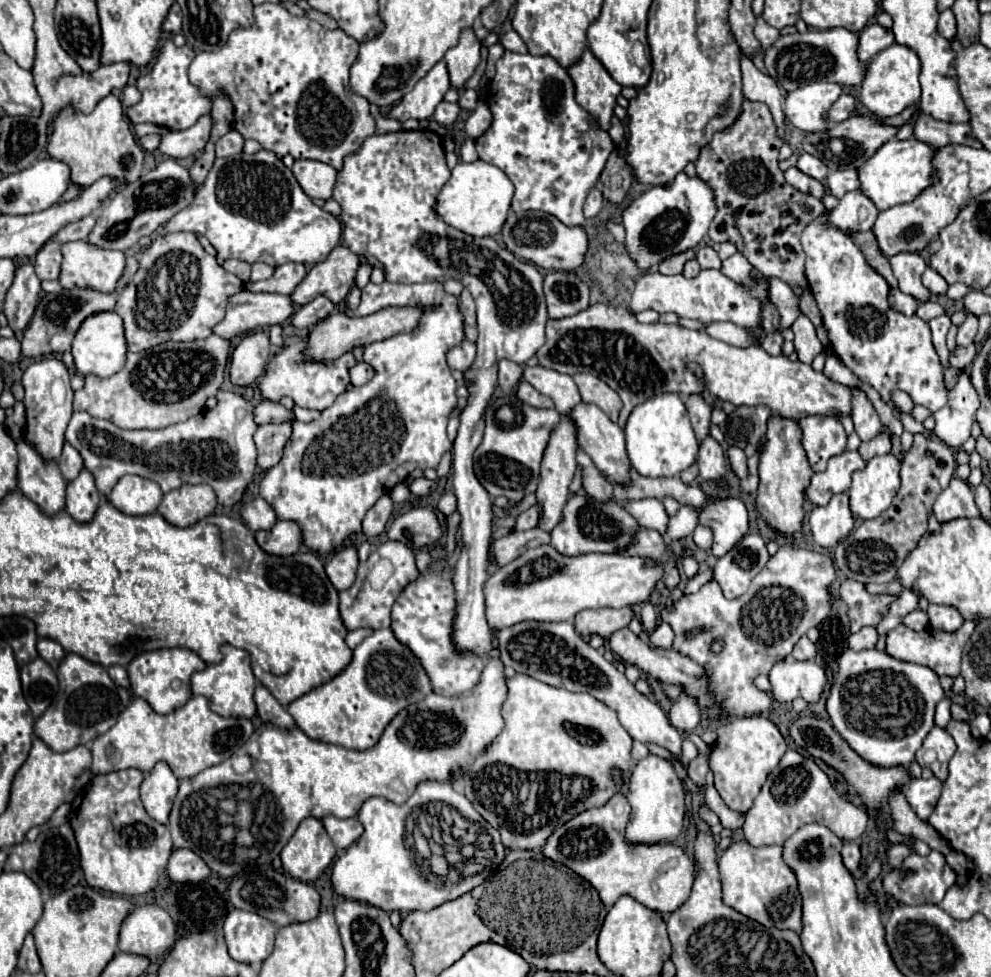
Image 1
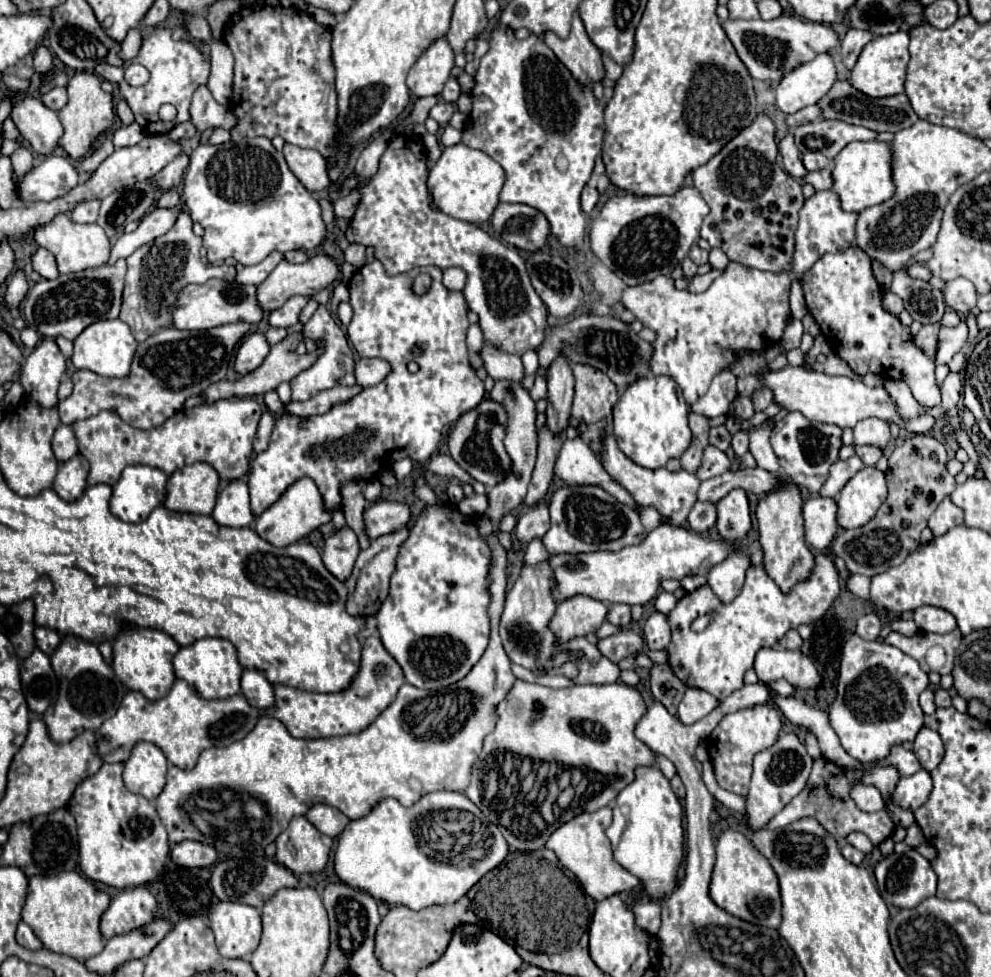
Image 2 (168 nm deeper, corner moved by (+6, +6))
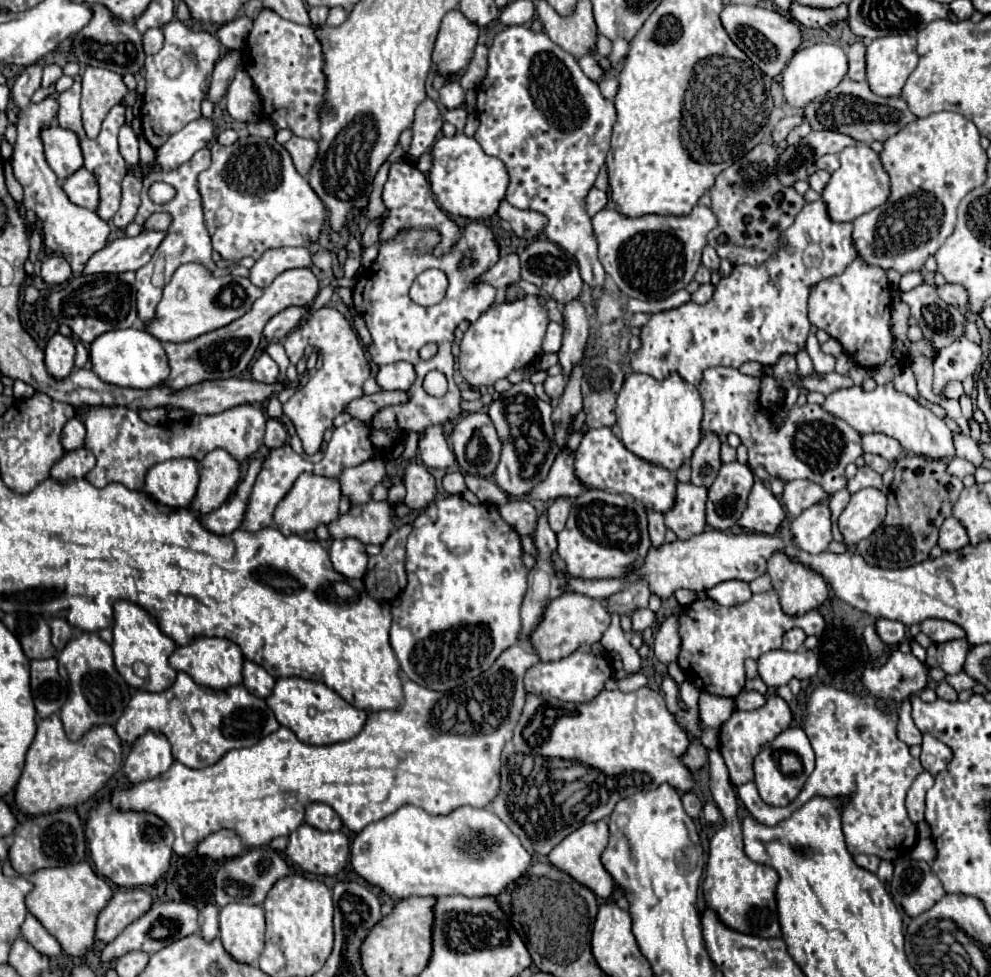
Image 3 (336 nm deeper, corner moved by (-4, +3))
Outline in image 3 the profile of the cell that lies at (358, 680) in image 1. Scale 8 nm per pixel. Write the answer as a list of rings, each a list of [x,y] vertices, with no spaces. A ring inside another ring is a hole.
[[[300,677],[278,679],[266,703],[274,711],[274,717],[280,725],[290,727],[290,731],[294,731],[296,737],[302,739],[302,743],[310,745],[330,745],[342,739],[352,739],[354,735],[358,735],[358,731],[362,731],[370,715],[370,711],[356,709],[354,705],[346,703],[336,691],[328,689],[324,683],[306,681]]]

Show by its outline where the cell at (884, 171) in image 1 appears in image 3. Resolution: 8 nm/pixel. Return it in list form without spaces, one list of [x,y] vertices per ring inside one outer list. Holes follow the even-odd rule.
[[[864,143],[846,147],[840,153],[840,169],[832,173],[832,179],[822,193],[822,199],[826,201],[828,213],[834,221],[854,221],[866,211],[884,205],[888,197],[890,197],[890,175],[882,167],[880,155]]]

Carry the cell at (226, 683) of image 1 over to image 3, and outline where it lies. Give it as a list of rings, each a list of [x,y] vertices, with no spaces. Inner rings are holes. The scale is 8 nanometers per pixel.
[[[198,637],[190,645],[176,647],[170,657],[170,665],[176,671],[188,673],[200,687],[210,687],[214,691],[224,691],[226,687],[236,687],[242,683],[242,665],[244,655],[234,641],[220,637]]]

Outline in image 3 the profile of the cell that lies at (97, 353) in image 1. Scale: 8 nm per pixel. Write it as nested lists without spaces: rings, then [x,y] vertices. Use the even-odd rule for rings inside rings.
[[[140,327],[108,331],[106,335],[100,335],[98,339],[94,339],[94,343],[90,345],[90,363],[92,363],[92,371],[102,381],[118,387],[150,389],[150,387],[162,385],[162,381],[170,373],[162,343],[146,329],[140,329]]]

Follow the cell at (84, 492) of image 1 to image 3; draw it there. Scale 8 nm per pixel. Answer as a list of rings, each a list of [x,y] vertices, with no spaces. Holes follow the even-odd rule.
[[[76,449],[66,453],[50,471],[58,483],[68,483],[72,479],[84,479],[96,467],[96,457],[88,449]]]

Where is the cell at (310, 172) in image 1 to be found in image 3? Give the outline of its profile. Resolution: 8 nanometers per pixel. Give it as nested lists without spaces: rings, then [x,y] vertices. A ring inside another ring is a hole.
[[[292,137],[286,145],[286,151],[292,155],[294,159],[294,167],[302,177],[308,177],[314,159],[318,155],[318,143],[312,139],[302,139],[302,137]]]

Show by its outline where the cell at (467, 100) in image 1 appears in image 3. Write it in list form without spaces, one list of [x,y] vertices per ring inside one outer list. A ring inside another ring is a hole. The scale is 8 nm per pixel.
[[[446,83],[440,89],[440,101],[444,103],[446,109],[456,109],[464,105],[464,89],[460,87],[460,83]]]

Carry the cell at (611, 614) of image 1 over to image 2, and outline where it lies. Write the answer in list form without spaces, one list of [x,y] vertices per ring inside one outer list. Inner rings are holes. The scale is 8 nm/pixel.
[[[572,596],[556,604],[556,612],[548,628],[556,634],[560,644],[570,642],[576,636],[596,632],[606,622],[608,608],[588,596]]]

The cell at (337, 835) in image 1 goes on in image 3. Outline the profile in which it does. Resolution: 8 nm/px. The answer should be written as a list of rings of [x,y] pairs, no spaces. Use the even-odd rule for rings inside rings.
[[[312,803],[306,809],[306,823],[320,831],[340,831],[342,829],[340,815],[326,803]]]

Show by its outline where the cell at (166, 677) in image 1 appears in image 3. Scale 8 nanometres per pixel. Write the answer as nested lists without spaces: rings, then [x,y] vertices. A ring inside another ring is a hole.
[[[118,601],[114,605],[112,633],[114,633],[114,643],[112,643],[114,663],[116,663],[118,673],[126,679],[128,685],[132,685],[136,689],[144,689],[144,691],[154,691],[154,693],[160,693],[160,691],[166,691],[172,687],[172,683],[176,681],[176,671],[170,667],[168,659],[176,651],[176,643],[158,629],[154,619],[142,607],[128,603],[128,601]],[[136,661],[142,661],[148,667],[146,679],[140,679],[132,671]]]

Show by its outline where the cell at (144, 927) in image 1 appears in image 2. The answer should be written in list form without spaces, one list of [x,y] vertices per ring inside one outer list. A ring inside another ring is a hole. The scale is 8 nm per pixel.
[[[126,888],[112,896],[110,906],[104,910],[100,918],[100,934],[104,940],[130,932],[138,926],[148,924],[156,914],[158,902],[156,898],[144,888]]]

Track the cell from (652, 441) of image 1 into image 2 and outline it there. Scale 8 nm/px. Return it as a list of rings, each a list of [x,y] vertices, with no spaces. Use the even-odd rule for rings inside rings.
[[[644,376],[640,380],[636,380],[636,384],[628,384],[628,388],[622,392],[618,402],[614,404],[612,416],[614,416],[612,434],[614,434],[620,450],[644,468],[652,468],[652,470],[662,468],[662,466],[666,466],[666,462],[670,458],[680,458],[686,452],[690,438],[692,438],[692,432],[688,428],[688,404],[686,404],[680,388],[676,388],[676,380],[672,380],[670,376]]]

